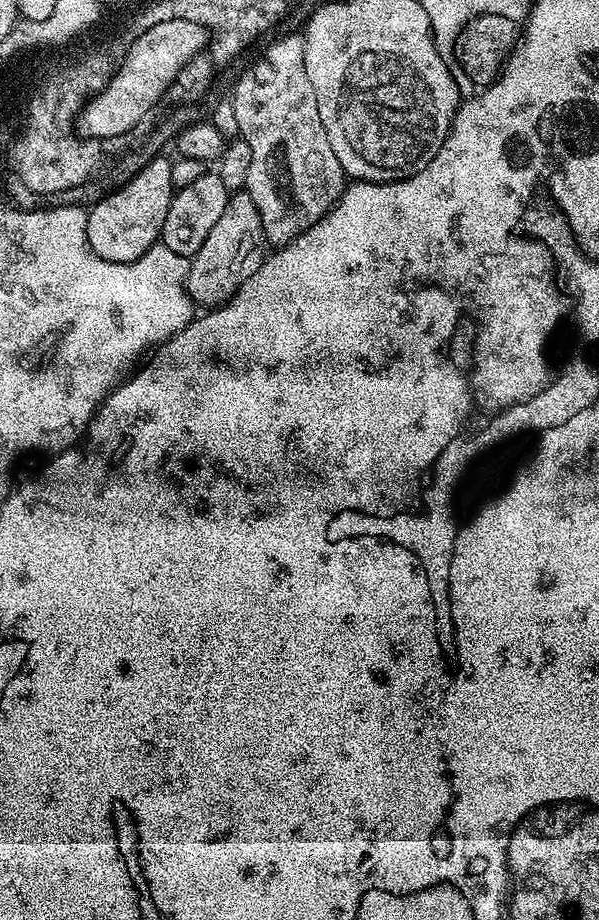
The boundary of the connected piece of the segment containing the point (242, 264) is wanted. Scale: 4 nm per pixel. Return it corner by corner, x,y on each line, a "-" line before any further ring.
241,190
229,195
226,210
222,210
222,218
214,222
214,230
206,234
206,242
202,242
188,266
186,287
193,305
219,306
231,299
242,282
246,282
246,278
250,278
250,274
258,270
265,255
264,231
250,194
247,190

